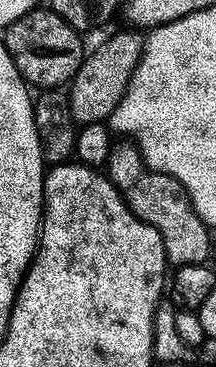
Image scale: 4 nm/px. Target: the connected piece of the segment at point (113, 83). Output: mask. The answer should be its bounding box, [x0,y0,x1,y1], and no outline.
[67,27,145,125]

